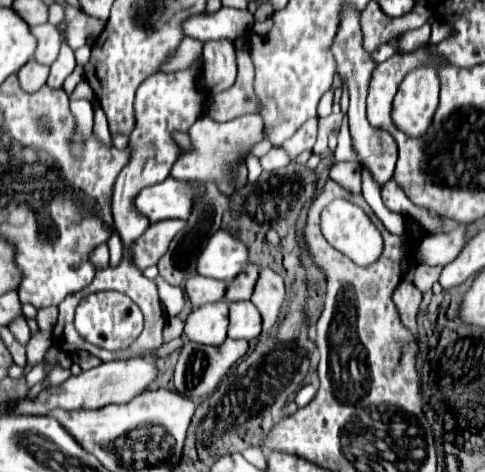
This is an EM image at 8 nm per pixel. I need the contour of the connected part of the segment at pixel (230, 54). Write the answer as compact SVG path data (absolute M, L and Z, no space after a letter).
M230 39L204 41L204 79L210 93L228 89L236 79L236 49Z

